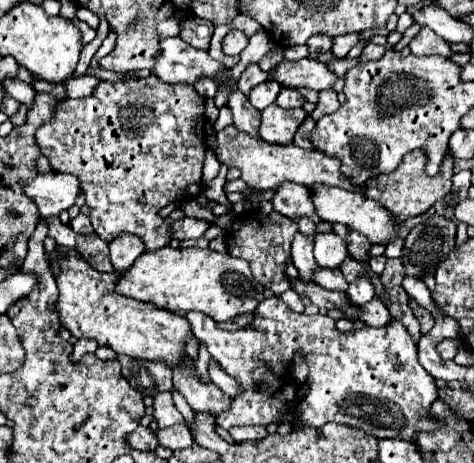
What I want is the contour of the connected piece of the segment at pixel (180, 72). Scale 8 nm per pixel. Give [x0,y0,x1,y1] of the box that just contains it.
[153,36,227,84]

